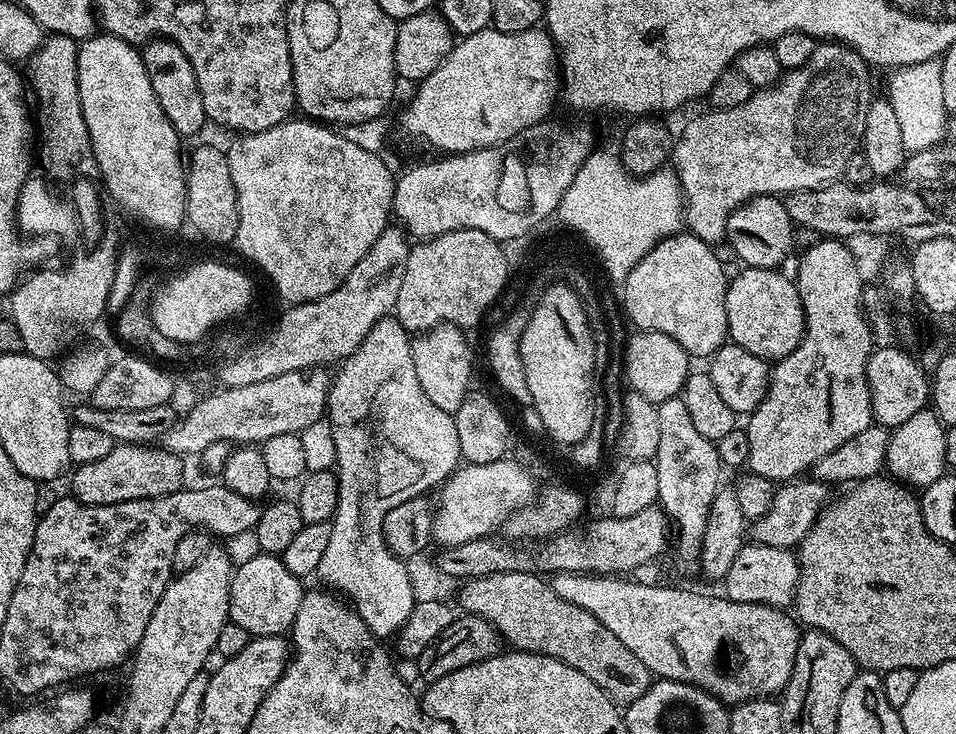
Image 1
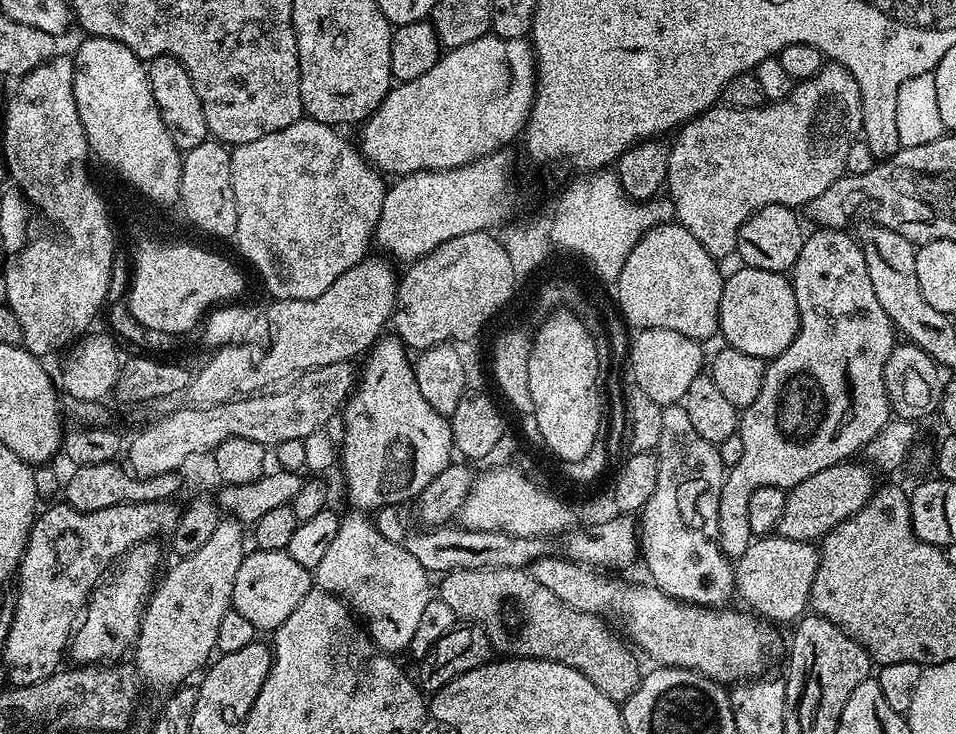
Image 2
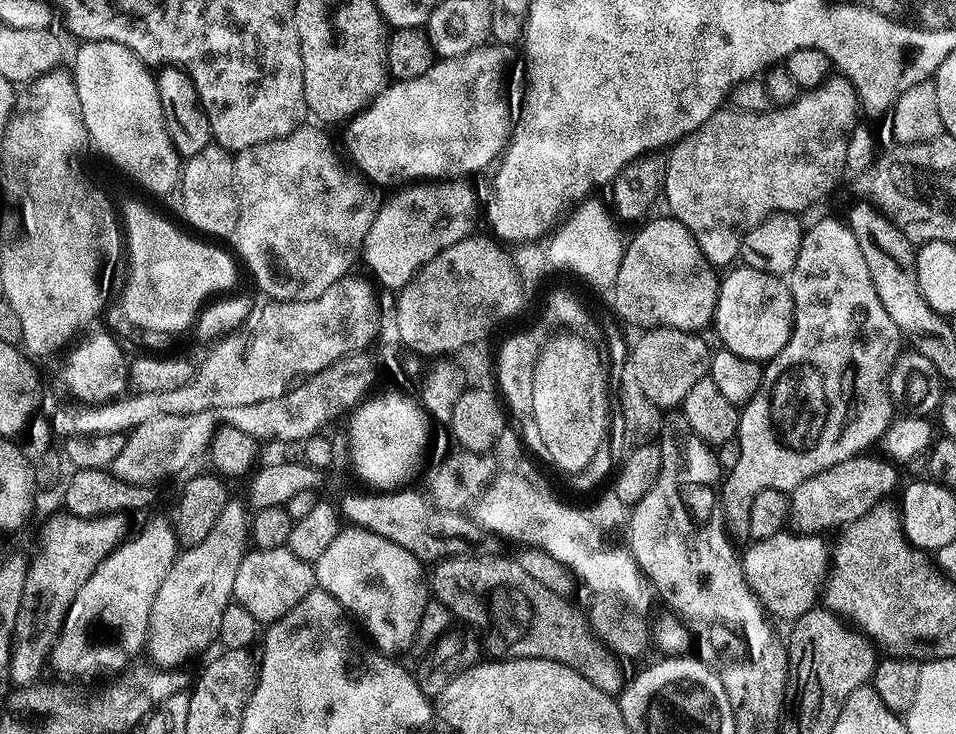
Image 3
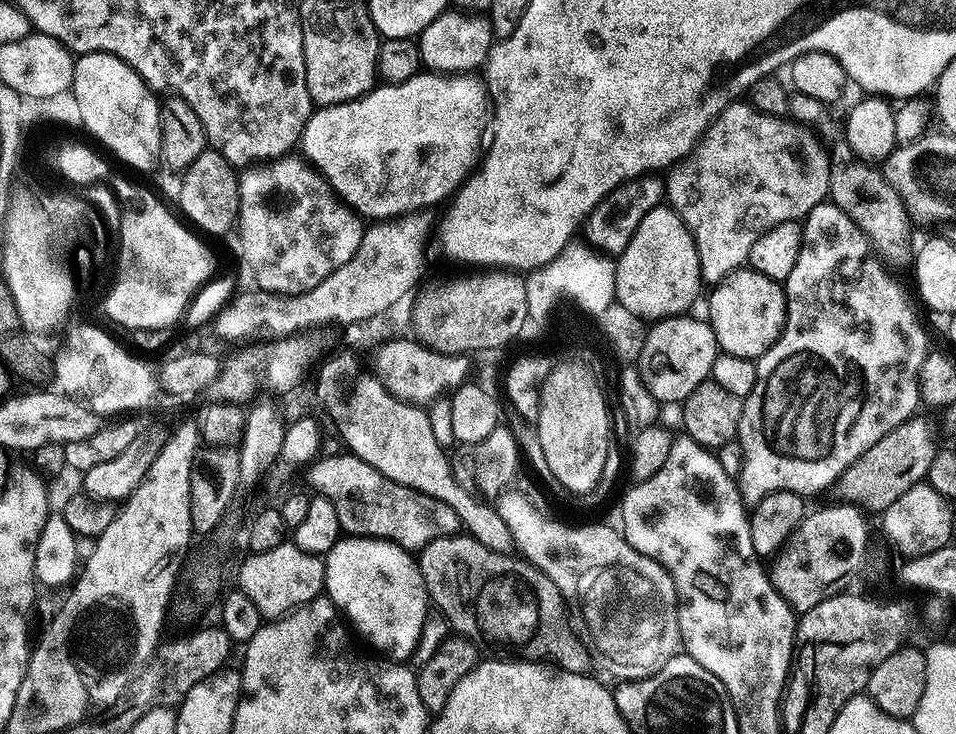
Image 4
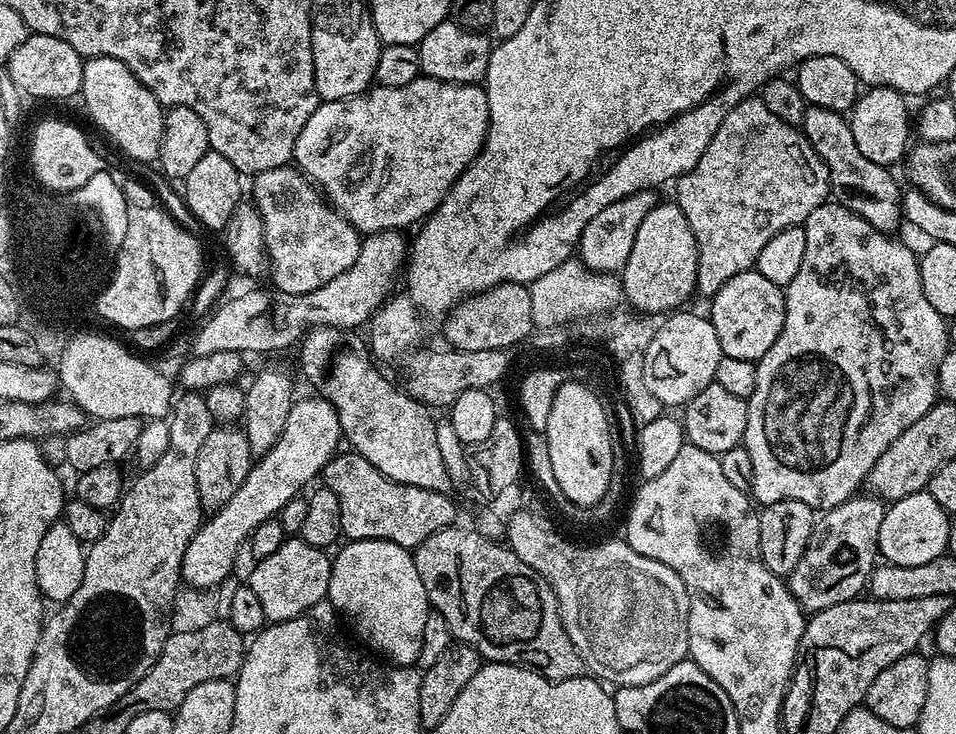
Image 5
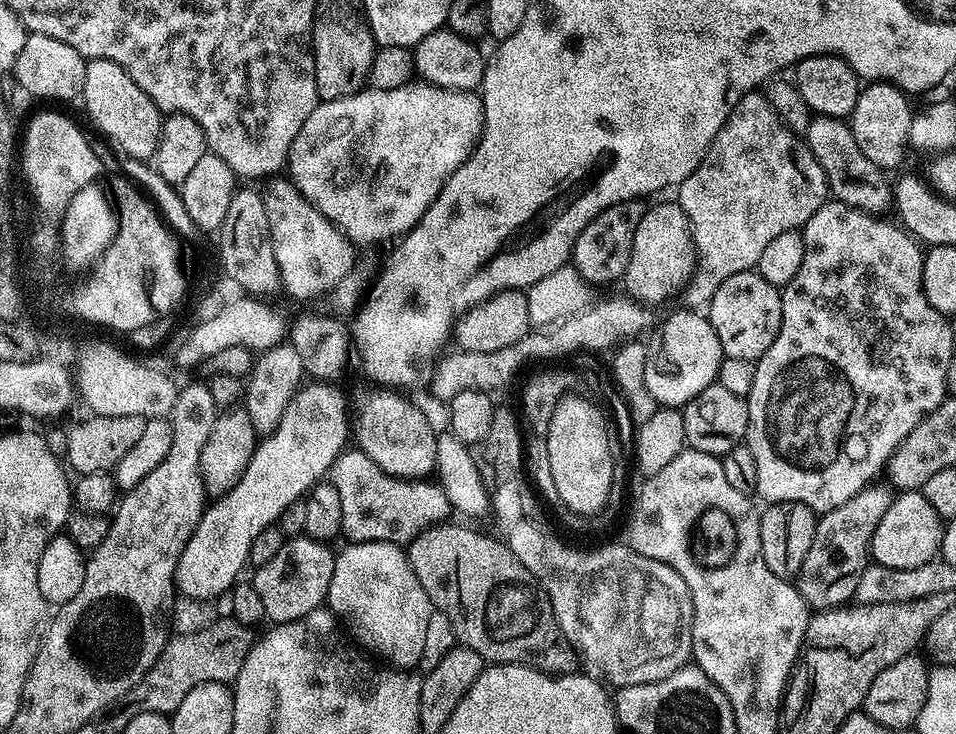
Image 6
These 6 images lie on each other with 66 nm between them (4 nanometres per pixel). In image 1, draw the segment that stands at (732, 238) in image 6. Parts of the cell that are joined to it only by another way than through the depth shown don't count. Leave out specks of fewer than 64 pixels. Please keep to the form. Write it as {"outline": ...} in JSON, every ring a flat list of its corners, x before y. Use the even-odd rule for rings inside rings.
{"outline":[[839,42,817,43,808,64,785,71,771,88,753,91,742,106,707,110,696,116,674,140,671,167,684,194,684,224,702,242,719,245,728,235,730,214,756,196,783,197,789,192,820,188,839,181,846,162,861,147,866,114,874,99,870,66]]}

